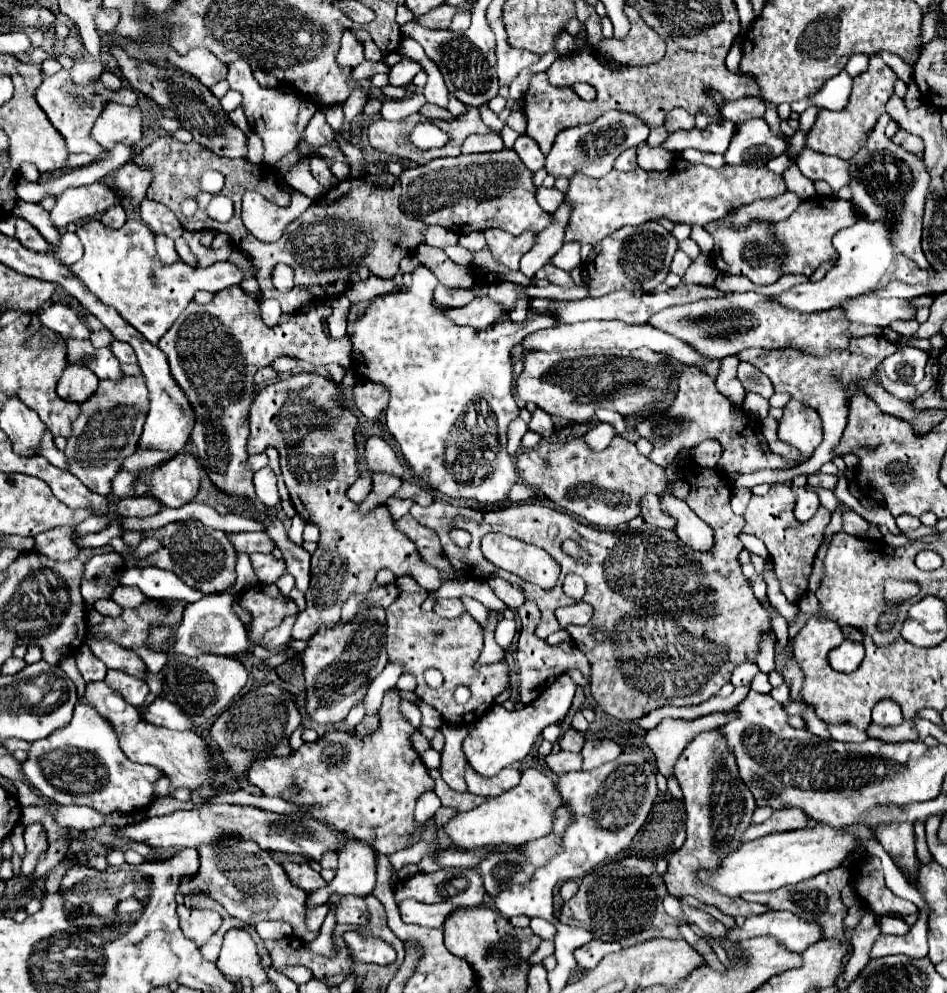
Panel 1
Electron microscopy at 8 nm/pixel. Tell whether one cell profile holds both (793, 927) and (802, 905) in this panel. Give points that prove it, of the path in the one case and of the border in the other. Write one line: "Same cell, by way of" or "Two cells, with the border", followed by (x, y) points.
Two cells, with the border (769, 909), (793, 912), (797, 914), (797, 917), (805, 918), (805, 921), (816, 921), (817, 925), (824, 929), (824, 939)

